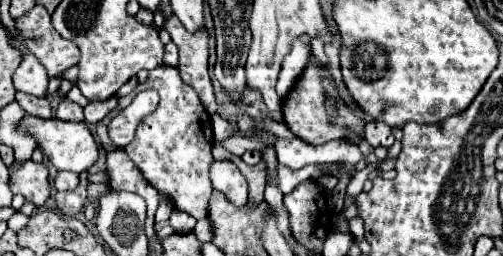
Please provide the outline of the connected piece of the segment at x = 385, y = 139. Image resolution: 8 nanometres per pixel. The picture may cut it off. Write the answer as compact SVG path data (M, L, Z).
M369 122L365 126L365 140L377 148L377 146L391 146L395 142L393 134L391 134L391 128L383 122Z

